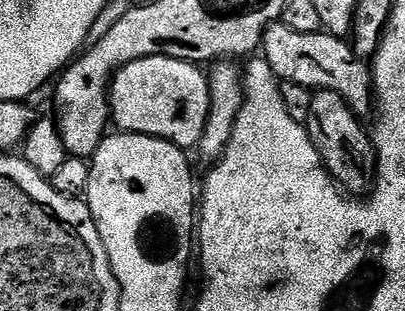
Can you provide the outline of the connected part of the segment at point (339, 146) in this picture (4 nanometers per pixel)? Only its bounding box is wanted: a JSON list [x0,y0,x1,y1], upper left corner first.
[306,89,375,195]

